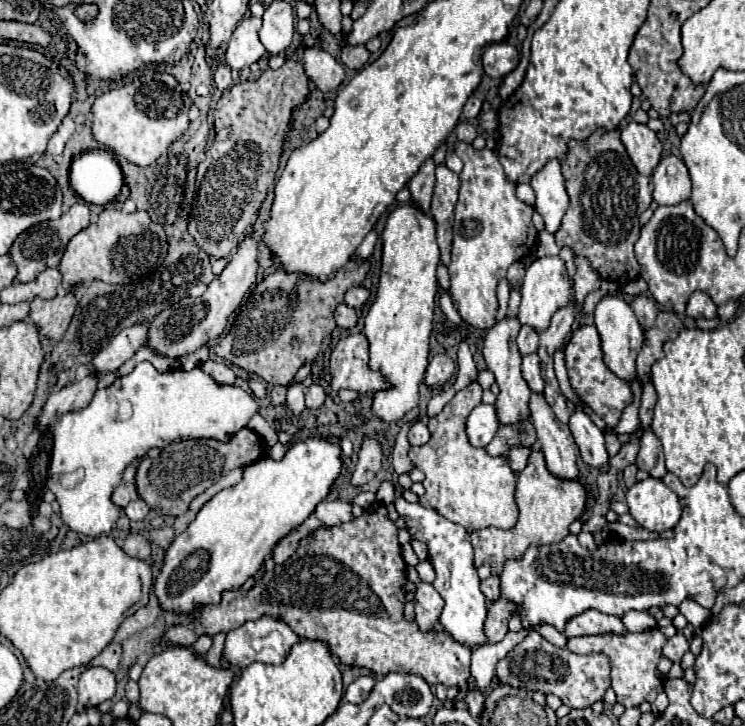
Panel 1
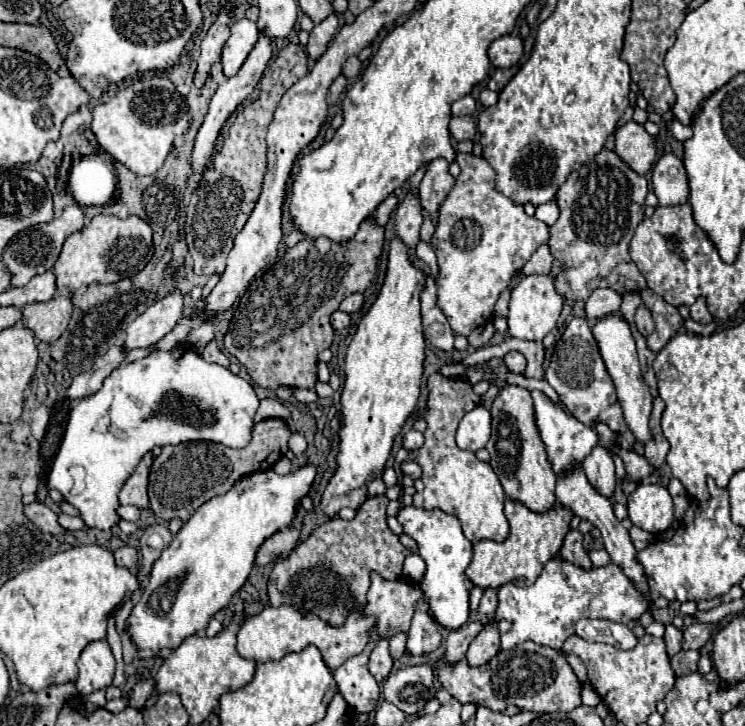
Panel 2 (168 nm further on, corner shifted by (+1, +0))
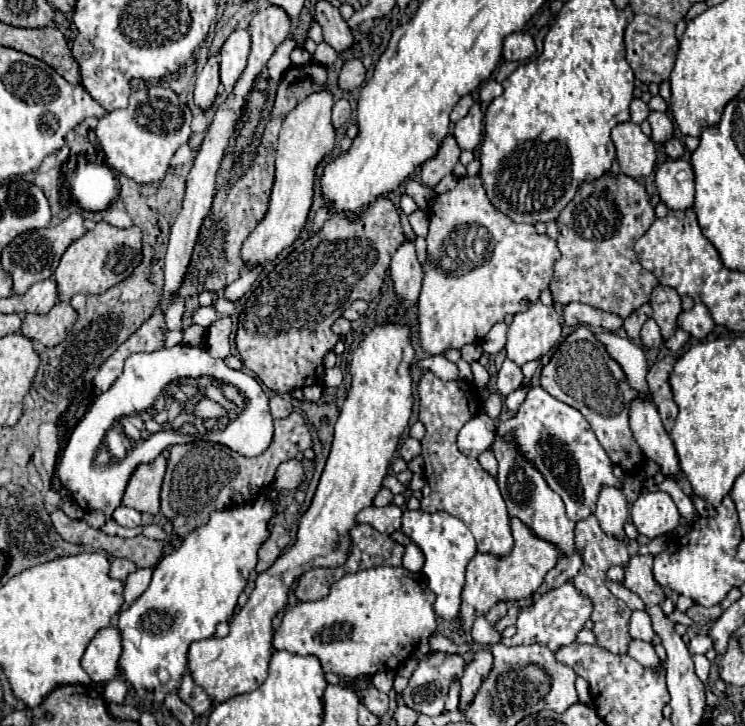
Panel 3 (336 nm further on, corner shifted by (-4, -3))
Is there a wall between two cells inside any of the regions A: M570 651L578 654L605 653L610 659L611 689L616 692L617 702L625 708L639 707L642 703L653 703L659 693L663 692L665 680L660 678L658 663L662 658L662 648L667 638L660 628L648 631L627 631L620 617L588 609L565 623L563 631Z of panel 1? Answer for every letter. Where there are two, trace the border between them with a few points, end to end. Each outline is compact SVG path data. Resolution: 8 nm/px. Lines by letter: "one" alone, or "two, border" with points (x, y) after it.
A: two, border (626, 629), (622, 633), (601, 632), (599, 634), (567, 638)

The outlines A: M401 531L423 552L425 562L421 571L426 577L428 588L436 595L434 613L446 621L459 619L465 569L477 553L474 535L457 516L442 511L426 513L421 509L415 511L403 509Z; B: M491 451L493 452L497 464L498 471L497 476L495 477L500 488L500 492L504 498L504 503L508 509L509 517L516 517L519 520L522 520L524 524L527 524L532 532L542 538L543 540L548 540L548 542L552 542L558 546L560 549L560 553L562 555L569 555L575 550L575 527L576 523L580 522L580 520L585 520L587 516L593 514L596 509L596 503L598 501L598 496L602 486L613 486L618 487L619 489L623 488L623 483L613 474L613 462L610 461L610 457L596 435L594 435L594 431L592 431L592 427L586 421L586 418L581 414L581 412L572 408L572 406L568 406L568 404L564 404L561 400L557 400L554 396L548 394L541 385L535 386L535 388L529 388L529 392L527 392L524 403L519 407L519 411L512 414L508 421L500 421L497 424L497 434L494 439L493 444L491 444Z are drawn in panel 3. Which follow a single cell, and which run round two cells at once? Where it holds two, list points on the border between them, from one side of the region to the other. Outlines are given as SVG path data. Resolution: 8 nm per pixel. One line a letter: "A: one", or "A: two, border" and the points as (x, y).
A: one
B: two, border (497, 433), (508, 432), (514, 438), (524, 456), (561, 498), (565, 515), (576, 522)

